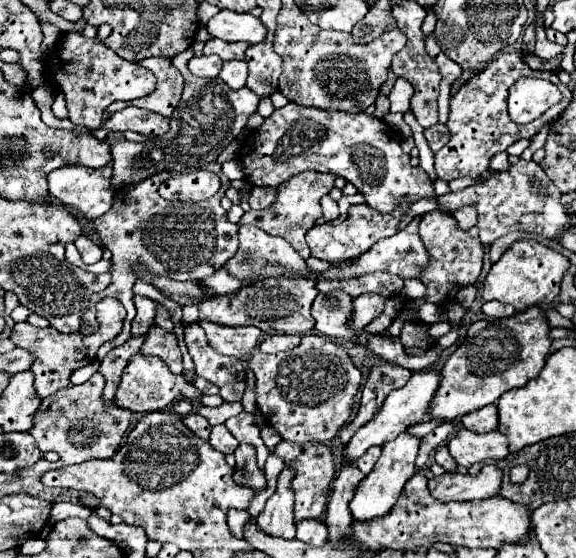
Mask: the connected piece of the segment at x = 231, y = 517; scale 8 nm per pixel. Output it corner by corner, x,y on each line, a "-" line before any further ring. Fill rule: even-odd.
230,509
228,515
226,515
226,523
228,523
230,531
236,537
242,537
242,533
244,533
244,521
248,521
248,519
250,519
250,515
244,509

